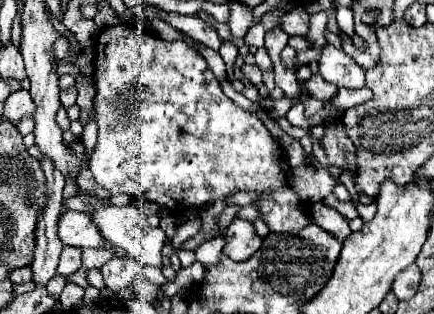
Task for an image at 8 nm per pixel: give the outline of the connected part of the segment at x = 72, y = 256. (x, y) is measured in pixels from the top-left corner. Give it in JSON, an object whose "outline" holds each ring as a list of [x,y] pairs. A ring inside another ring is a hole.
{"outline":[[[71,246],[63,248],[57,274],[73,274],[73,272],[77,272],[81,268],[81,254],[83,254],[81,248],[71,248]]]}

